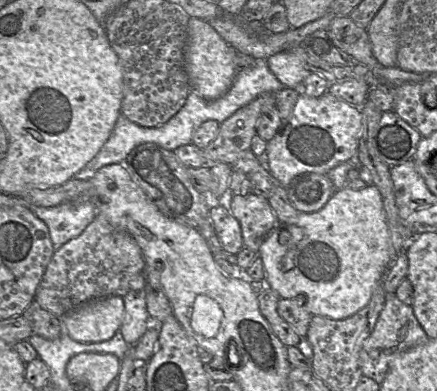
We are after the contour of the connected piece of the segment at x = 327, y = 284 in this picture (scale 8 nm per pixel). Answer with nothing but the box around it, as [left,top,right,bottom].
[258,184,394,320]

